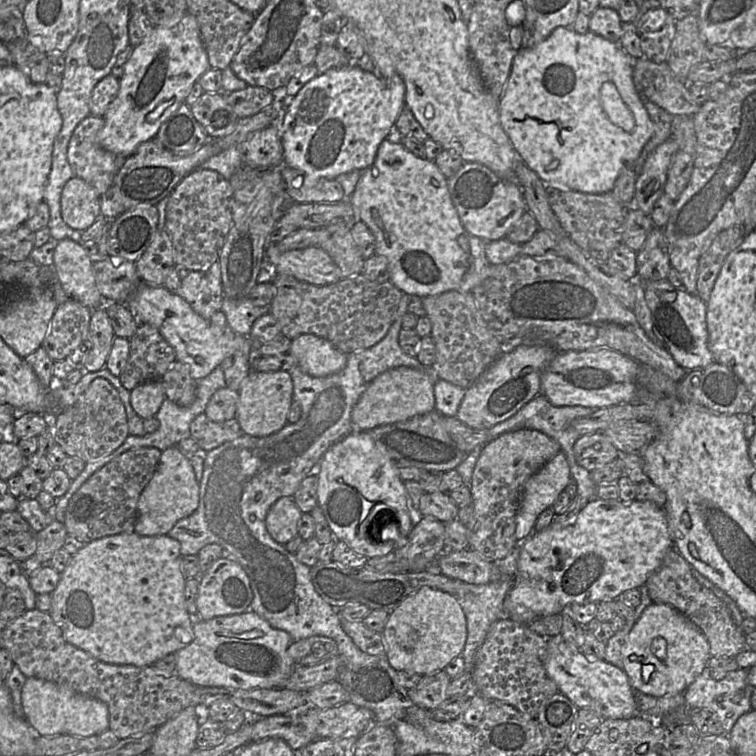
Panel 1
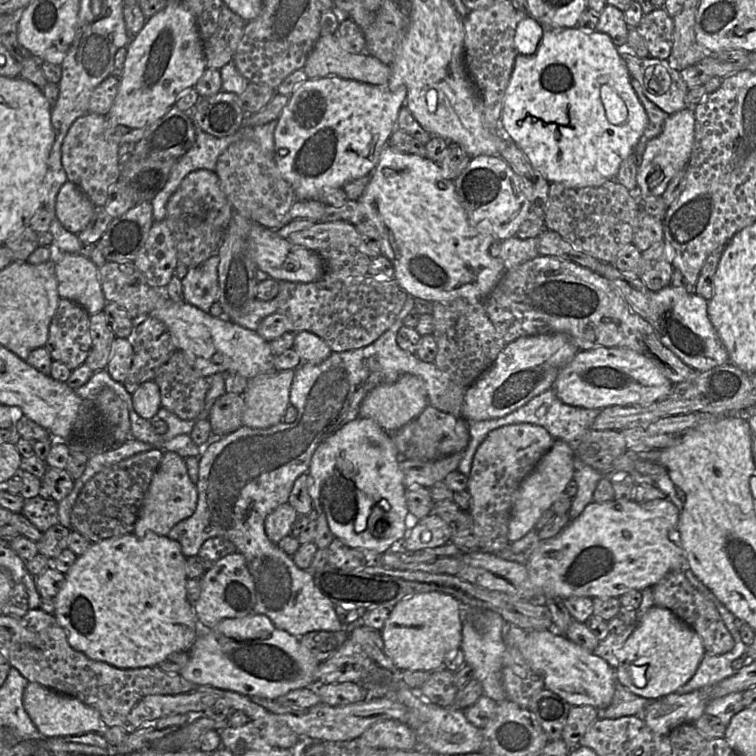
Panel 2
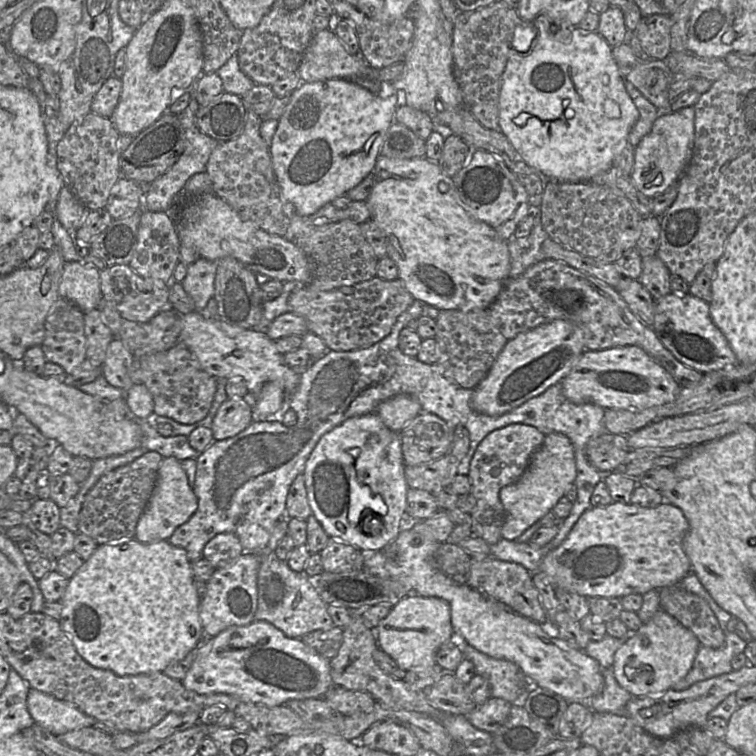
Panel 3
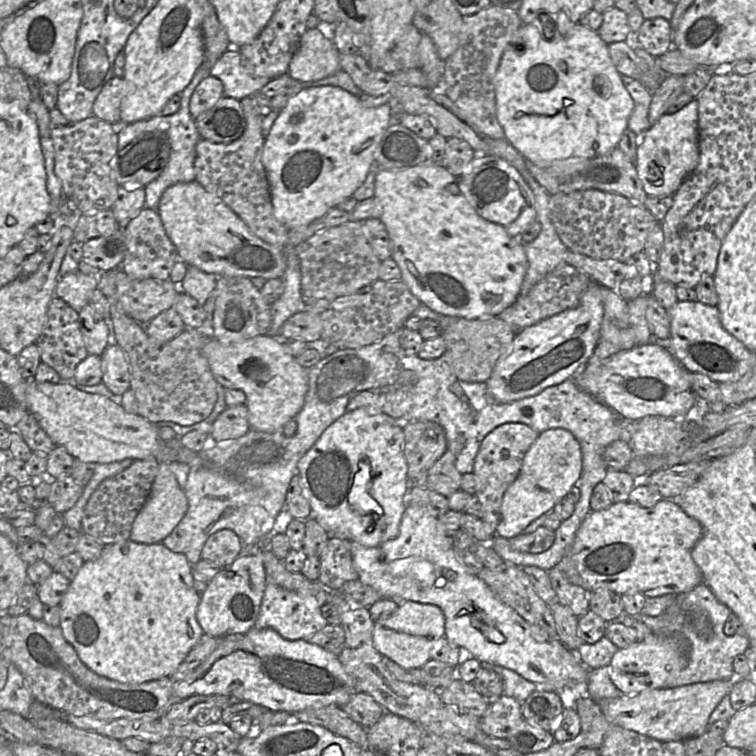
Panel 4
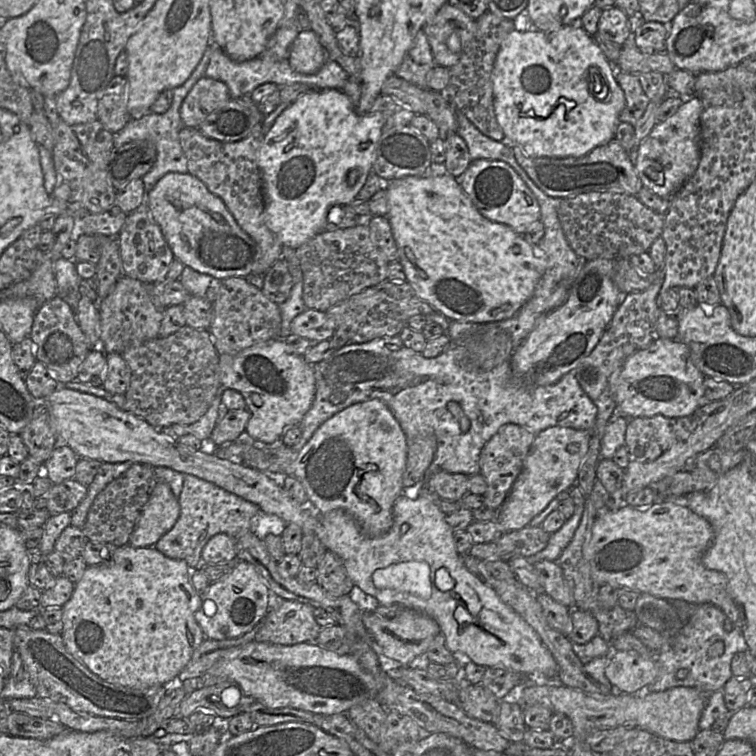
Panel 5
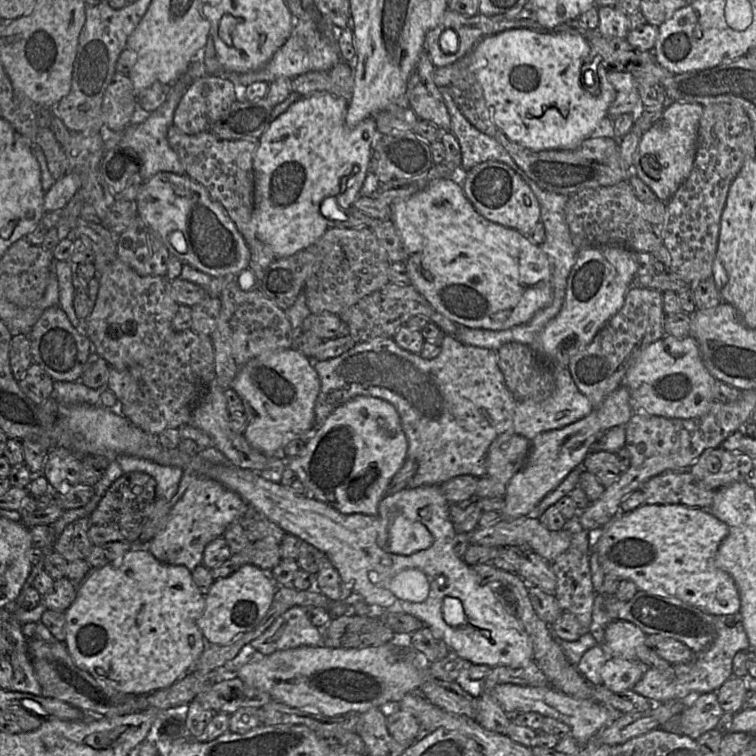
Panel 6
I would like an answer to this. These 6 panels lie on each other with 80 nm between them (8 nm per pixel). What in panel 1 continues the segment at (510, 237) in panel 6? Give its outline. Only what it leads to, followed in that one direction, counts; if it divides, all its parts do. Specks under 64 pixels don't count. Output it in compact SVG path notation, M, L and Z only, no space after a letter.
M384 139L377 150L374 163L363 170L356 189L349 199L357 211L358 219L373 232L376 239L375 254L385 256L390 267L390 281L402 292L426 297L450 290L471 292L491 265L486 258L486 241L463 227L452 202L448 179L432 160L419 158L400 142Z

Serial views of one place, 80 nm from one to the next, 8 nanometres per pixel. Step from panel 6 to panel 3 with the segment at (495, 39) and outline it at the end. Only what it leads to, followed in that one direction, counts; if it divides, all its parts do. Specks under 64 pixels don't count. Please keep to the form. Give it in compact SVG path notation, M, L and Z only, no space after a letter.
M539 16L537 17L533 22L533 27L535 28L535 38L533 41L532 48L530 49L529 52L527 53L521 53L516 50L516 46L519 47L519 45L515 45L514 51L510 53L507 64L505 66L505 70L502 75L501 79L501 89L500 89L500 97L499 97L499 128L502 131L502 133L508 138L508 140L511 142L511 144L514 146L516 151L521 155L523 160L532 168L536 169L543 175L548 176L551 180L550 181L567 181L567 182L580 182L580 181L589 181L593 176L602 173L609 169L611 166L613 166L613 161L616 155L621 151L621 149L625 146L627 143L627 137L628 134L637 121L639 117L639 112L633 103L632 99L628 95L627 91L625 90L624 84L623 84L623 78L621 77L617 64L614 60L614 57L612 55L612 48L608 42L603 38L603 36L598 33L598 31L585 31L581 29L579 26L571 25L568 21L566 20L561 20L559 24L559 28L556 33L552 32L552 24L549 22L549 20L545 16Z

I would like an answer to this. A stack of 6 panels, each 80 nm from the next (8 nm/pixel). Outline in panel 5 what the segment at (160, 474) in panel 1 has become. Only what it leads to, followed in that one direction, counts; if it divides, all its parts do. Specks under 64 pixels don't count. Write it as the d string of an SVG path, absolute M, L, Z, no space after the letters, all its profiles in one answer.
M157 481L130 536L129 544L133 547L154 546L174 526L179 514L178 499L170 486Z

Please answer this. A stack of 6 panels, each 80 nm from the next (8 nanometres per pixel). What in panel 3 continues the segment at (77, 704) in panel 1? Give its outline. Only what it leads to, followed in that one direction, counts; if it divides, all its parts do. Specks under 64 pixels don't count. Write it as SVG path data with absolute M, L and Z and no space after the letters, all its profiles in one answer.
M30 688L28 711L35 723L58 736L84 727L94 727L97 720L70 702Z

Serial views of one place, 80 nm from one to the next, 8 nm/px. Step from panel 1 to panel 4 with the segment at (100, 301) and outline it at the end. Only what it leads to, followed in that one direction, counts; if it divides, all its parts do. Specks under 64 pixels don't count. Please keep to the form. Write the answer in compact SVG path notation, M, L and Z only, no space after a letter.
M75 271L59 277L54 296L62 299L79 312L89 303L90 295L97 285L98 280L95 275L86 275Z

